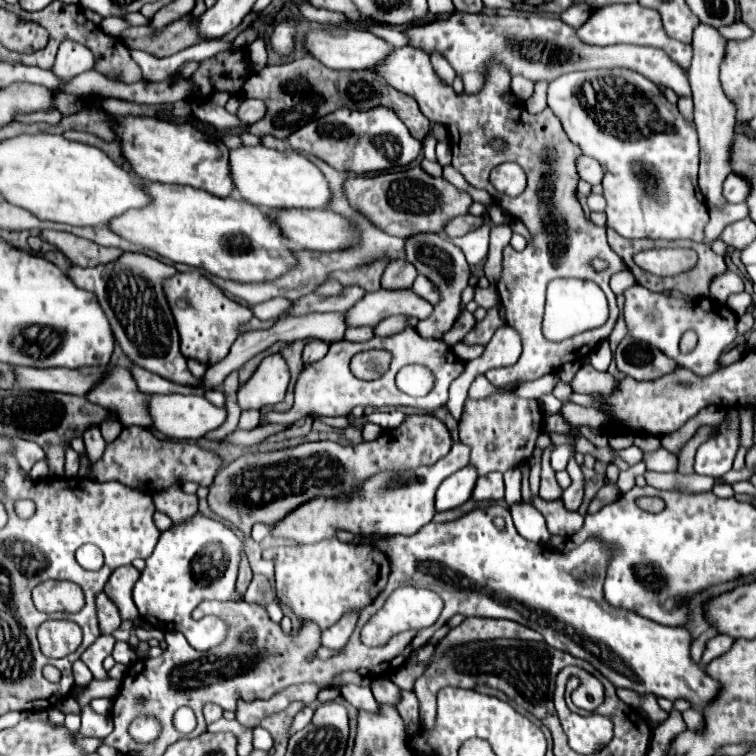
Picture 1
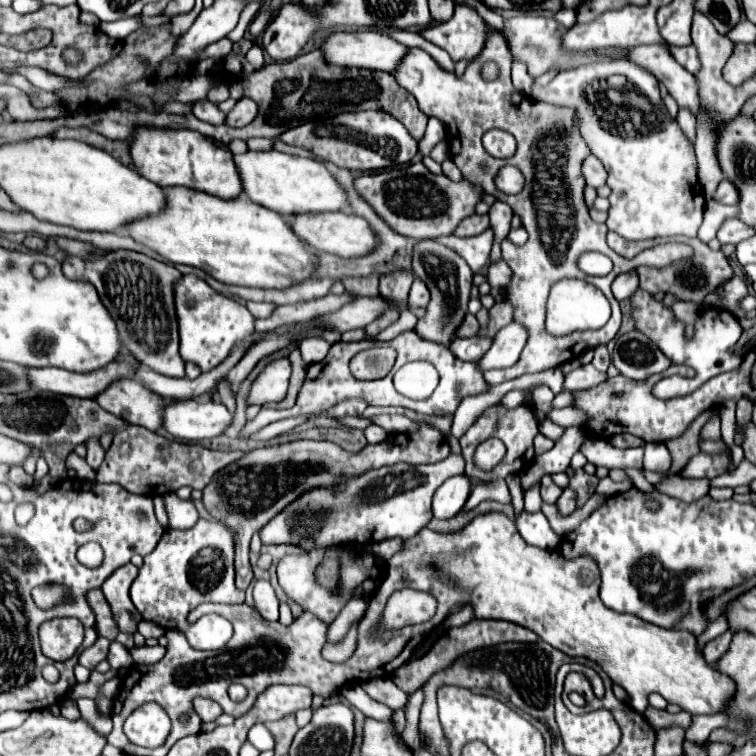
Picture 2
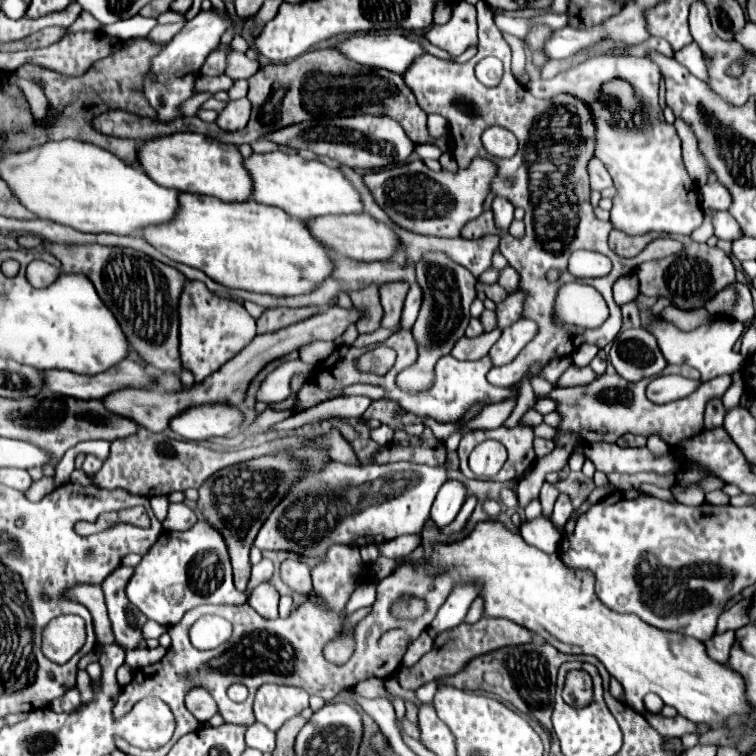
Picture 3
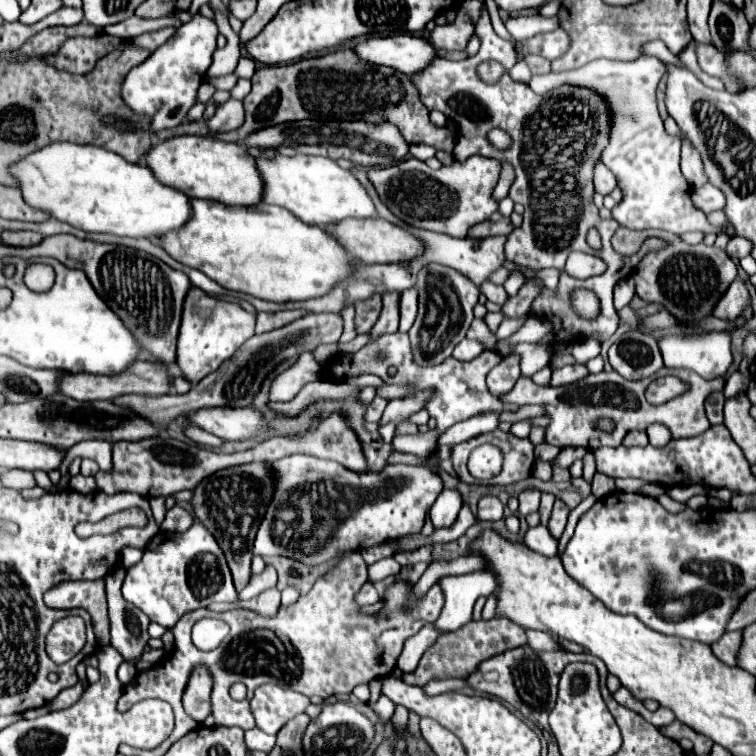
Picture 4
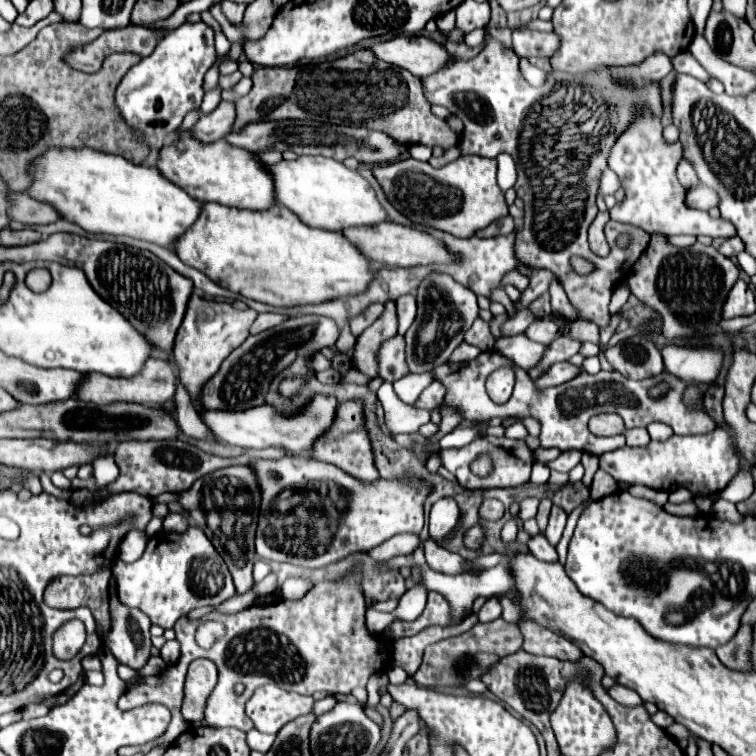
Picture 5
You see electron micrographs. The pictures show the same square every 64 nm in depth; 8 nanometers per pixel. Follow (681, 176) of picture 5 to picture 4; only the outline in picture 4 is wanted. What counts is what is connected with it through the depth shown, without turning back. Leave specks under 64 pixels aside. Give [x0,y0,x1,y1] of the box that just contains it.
[682,136,708,186]

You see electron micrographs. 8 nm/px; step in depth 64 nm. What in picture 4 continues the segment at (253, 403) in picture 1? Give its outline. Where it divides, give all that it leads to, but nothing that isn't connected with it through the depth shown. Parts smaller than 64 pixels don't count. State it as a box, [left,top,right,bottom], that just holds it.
[270,352,320,402]

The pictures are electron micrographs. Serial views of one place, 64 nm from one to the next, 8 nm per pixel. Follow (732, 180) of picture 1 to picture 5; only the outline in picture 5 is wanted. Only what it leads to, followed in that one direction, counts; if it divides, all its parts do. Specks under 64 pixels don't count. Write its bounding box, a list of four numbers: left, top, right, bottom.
[686,186,720,212]

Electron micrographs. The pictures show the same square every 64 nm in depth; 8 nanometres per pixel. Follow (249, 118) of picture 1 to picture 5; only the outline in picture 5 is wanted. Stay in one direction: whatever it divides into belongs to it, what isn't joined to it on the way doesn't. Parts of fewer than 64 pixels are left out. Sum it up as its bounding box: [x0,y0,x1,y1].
[192,102,236,142]

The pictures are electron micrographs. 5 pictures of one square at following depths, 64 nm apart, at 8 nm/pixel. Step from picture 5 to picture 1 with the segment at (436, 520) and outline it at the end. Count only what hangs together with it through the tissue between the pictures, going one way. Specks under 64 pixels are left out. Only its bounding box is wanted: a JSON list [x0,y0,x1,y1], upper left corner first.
[436,464,478,510]

